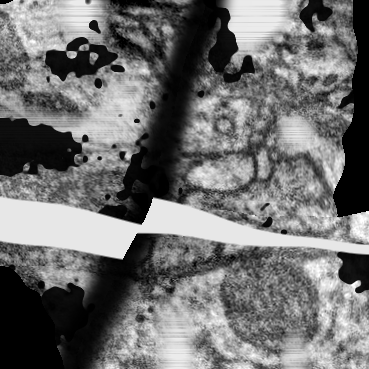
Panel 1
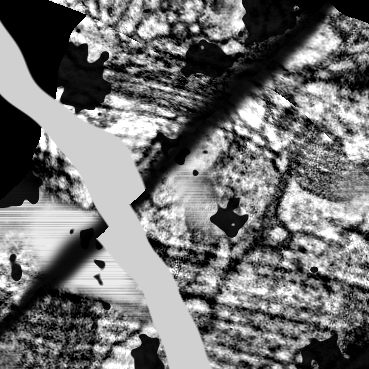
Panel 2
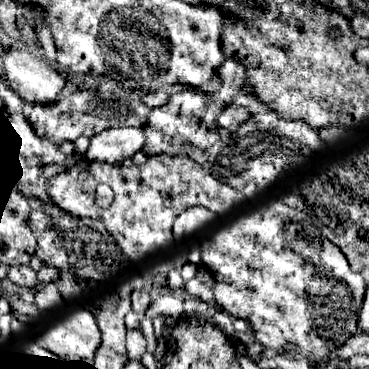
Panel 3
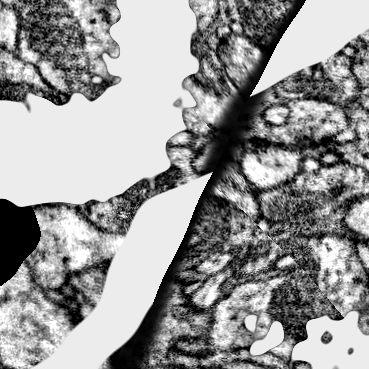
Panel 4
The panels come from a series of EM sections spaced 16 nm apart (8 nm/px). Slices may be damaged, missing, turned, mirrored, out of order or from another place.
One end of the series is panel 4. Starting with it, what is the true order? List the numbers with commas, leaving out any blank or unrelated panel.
4, 3, 2, 1

